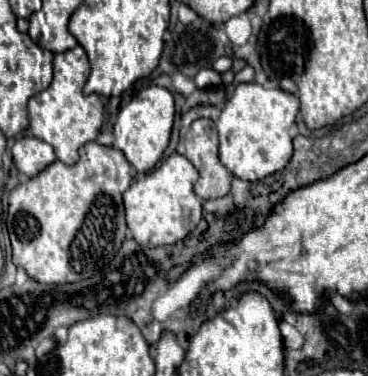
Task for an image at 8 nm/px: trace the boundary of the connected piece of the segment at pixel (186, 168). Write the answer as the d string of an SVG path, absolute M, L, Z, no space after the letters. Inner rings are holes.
M174 152L172 156L164 158L162 164L144 178L138 178L126 192L124 192L124 208L126 208L126 222L132 230L134 240L140 246L166 246L174 244L188 236L202 218L202 202L194 194L194 182L198 180L198 170L192 162Z

